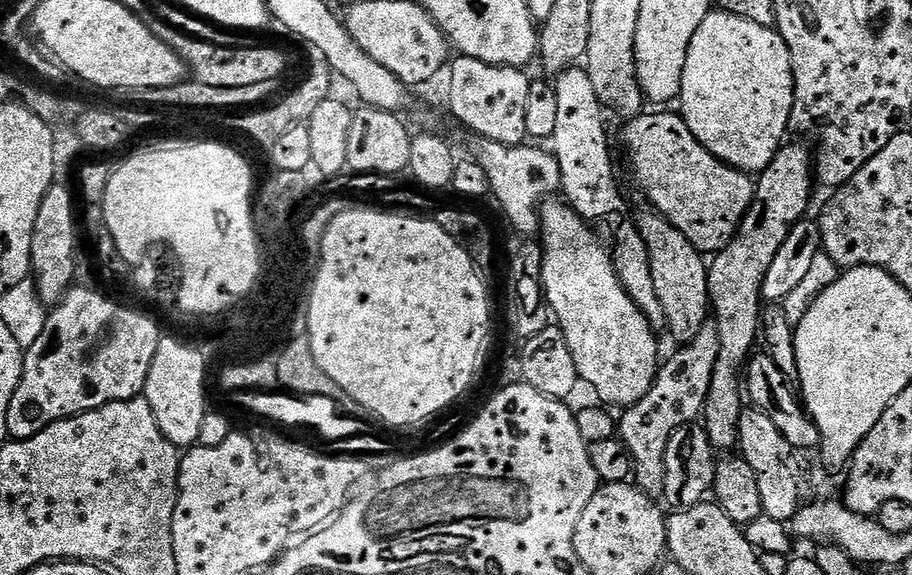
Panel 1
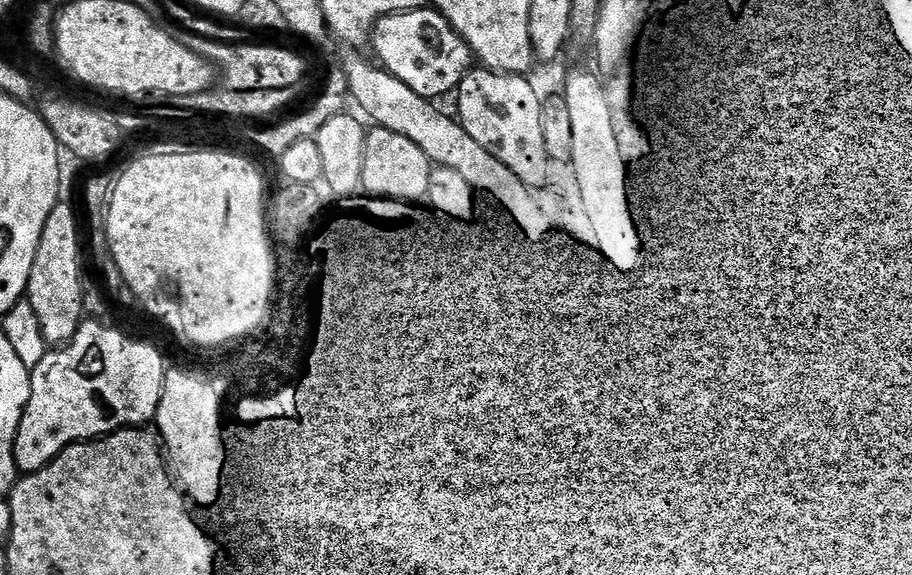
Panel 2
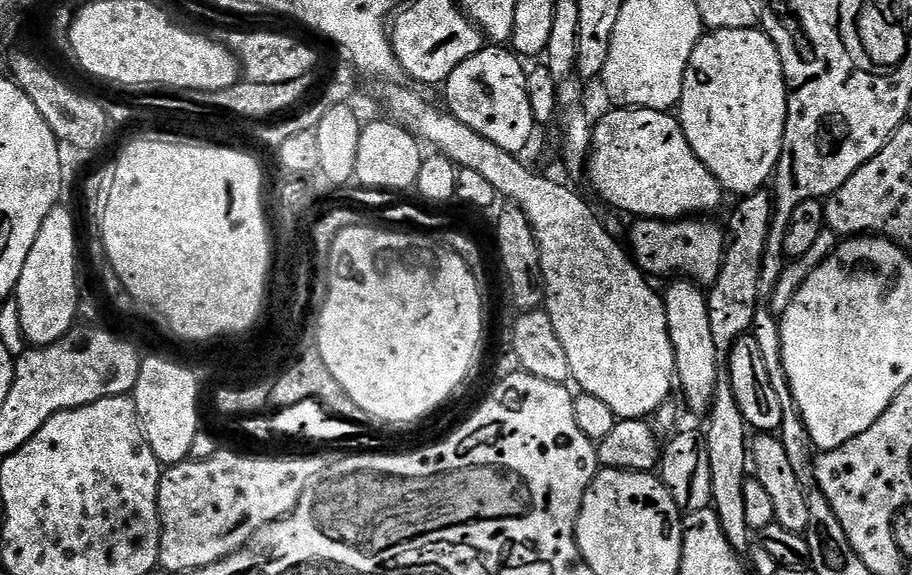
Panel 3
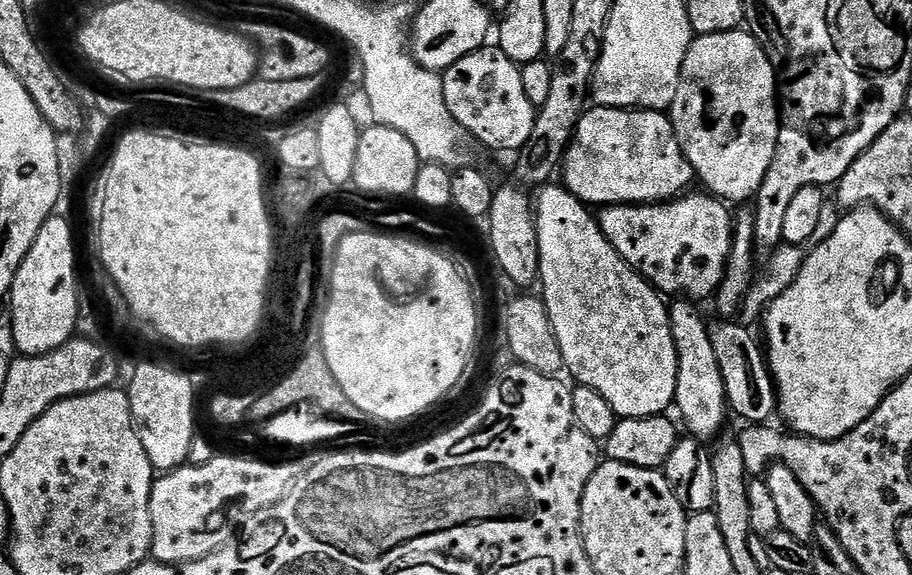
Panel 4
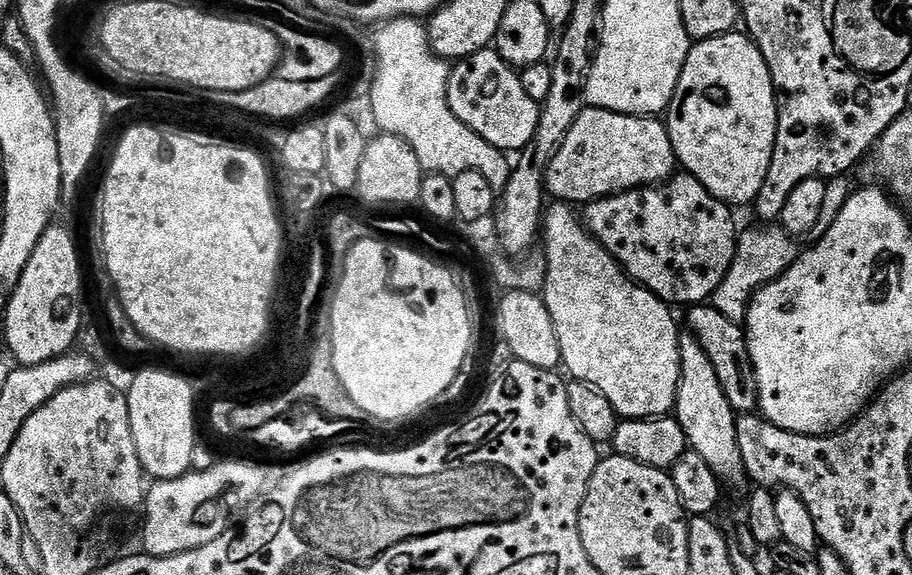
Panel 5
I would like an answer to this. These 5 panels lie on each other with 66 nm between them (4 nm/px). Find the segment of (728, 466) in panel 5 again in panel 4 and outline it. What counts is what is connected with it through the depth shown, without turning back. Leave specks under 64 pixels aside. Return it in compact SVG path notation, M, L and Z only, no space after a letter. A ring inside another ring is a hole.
M676 298L671 301L668 309L670 318L670 330L674 334L674 346L676 347L676 399L675 411L680 411L684 424L688 427L687 435L701 442L712 442L725 431L724 423L730 417L728 399L726 398L726 386L722 382L722 370L718 370L718 358L714 355L714 345L710 343L708 333L709 321L699 312L697 305L687 298Z

